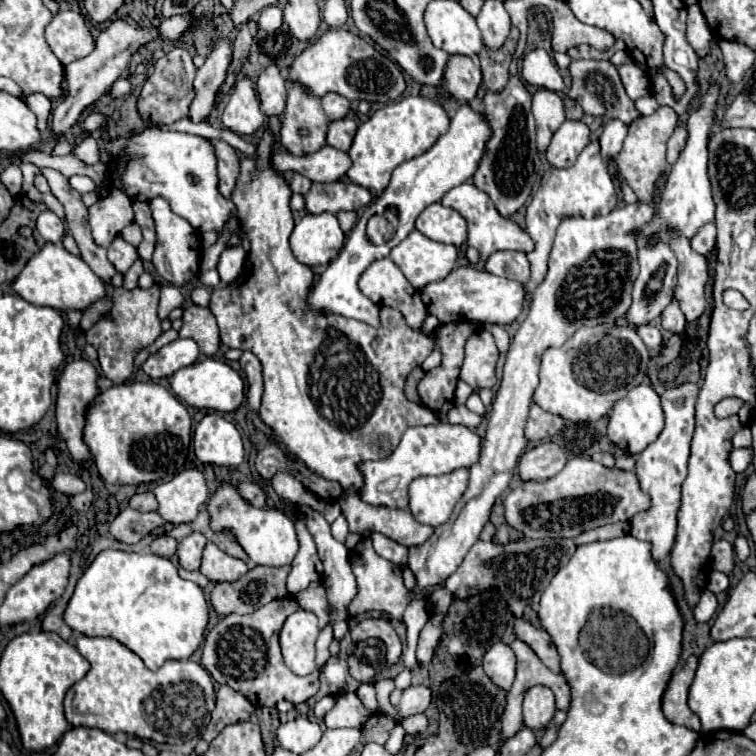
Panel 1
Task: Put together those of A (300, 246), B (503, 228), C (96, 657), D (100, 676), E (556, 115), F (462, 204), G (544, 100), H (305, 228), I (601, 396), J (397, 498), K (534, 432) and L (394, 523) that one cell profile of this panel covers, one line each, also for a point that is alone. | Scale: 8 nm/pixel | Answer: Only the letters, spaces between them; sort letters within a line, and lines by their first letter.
A H
B F
C D
E G
I
J
K
L

